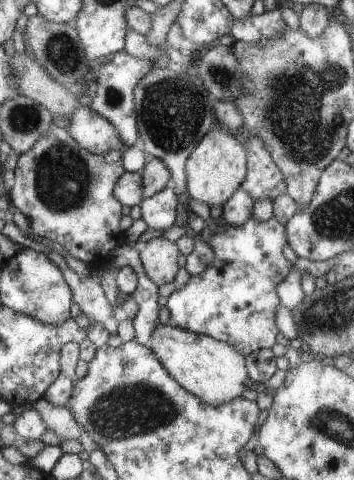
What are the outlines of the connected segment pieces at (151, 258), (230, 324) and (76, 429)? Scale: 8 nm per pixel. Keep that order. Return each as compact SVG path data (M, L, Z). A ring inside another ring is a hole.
M152 238L140 252L140 258L147 276L154 284L164 285L178 274L179 246L166 238Z
M250 216L250 218L242 224L242 226L232 226L232 224L225 222L223 217L214 219L214 222L223 227L223 231L212 233L210 241L210 246L214 252L214 264L212 264L210 268L206 268L202 274L194 274L194 276L190 276L190 280L188 280L182 288L178 288L177 291L170 294L167 304L171 315L170 323L175 326L180 326L180 328L184 328L184 330L190 330L195 334L207 335L215 340L223 341L224 344L234 345L244 357L247 357L248 354L252 354L252 352L255 352L256 350L272 349L274 342L276 342L276 336L278 336L276 312L278 312L278 306L282 306L282 302L280 301L280 296L278 296L276 288L278 287L278 284L283 282L284 278L290 274L290 262L288 262L288 259L283 254L283 248L289 244L287 226L284 225L282 221L278 220L276 216L272 216L272 218L270 218L270 220L266 220L266 222L264 222L264 220L256 220L254 216Z
M46 398L33 406L42 414L49 430L60 434L66 441L82 438L83 429L72 408L56 406Z

